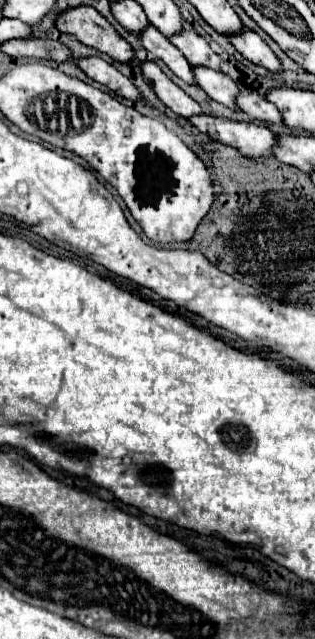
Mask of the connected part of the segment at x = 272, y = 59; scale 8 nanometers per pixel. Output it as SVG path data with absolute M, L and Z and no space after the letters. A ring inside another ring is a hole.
M244 29L240 35L232 35L230 43L236 47L240 55L244 55L254 65L260 65L272 73L278 73L282 69L282 63L274 55L274 51L262 41L260 35L256 35L250 29Z

